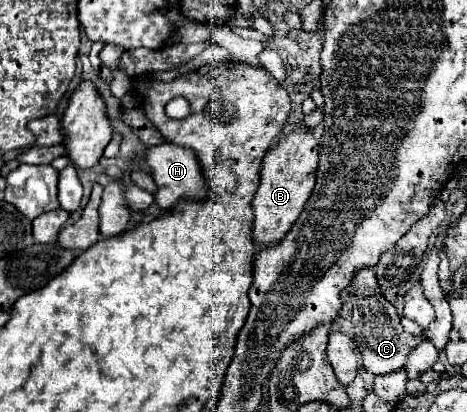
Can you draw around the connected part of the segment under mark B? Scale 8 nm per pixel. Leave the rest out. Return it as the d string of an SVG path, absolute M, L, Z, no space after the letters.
M306 127L292 131L286 139L280 139L278 145L266 153L260 169L260 185L252 199L252 211L254 211L252 239L258 251L266 249L266 245L276 245L276 241L290 231L290 227L302 213L304 203L308 201L314 189L316 167L318 167L318 141Z

